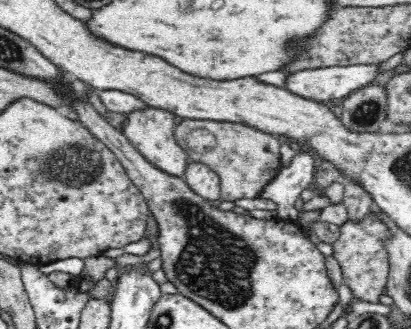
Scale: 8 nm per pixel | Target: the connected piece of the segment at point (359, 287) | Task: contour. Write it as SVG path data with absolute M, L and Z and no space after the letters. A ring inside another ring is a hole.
M376 211L357 221L348 219L339 225L338 240L332 245L332 252L342 269L343 282L356 300L378 304L380 296L385 294L390 272L390 252L386 247L388 240L392 240L392 229L378 217Z

